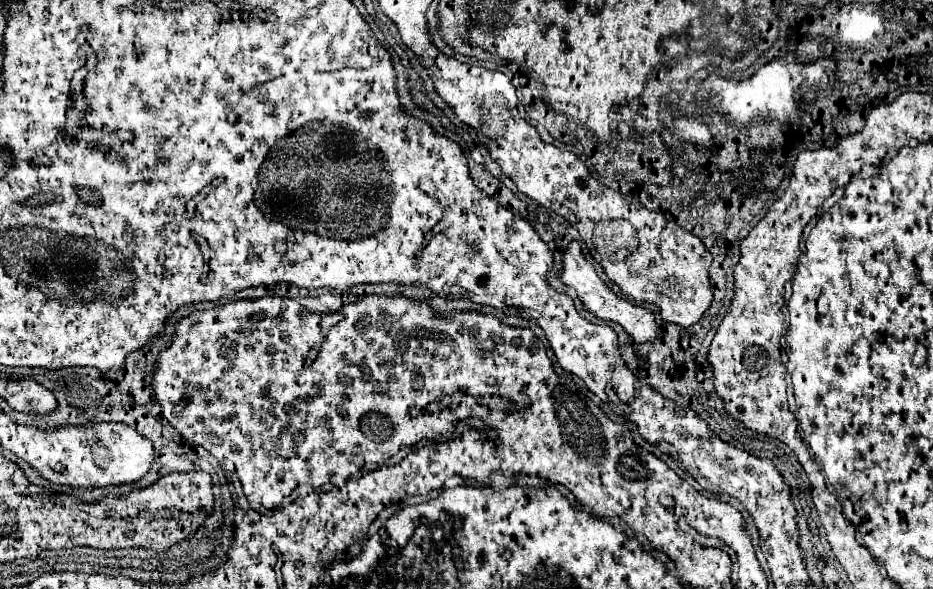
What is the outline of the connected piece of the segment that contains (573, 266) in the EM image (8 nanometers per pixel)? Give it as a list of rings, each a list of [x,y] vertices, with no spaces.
[[[572,240],[572,242],[566,246],[566,250],[564,250],[564,254],[562,254],[562,262],[564,262],[564,268],[562,268],[562,272],[558,274],[558,276],[560,276],[560,282],[562,282],[564,286],[570,286],[570,288],[576,290],[576,294],[578,294],[578,298],[580,298],[584,310],[592,312],[592,314],[594,314],[596,318],[600,318],[600,320],[620,324],[620,326],[626,330],[626,334],[630,334],[636,342],[654,342],[654,340],[656,340],[654,314],[652,314],[650,310],[642,308],[642,306],[630,304],[630,302],[622,300],[620,296],[616,296],[616,294],[598,278],[598,274],[594,272],[594,266],[584,258],[584,254],[582,254],[582,250],[580,250],[580,246],[578,246],[576,240]]]

